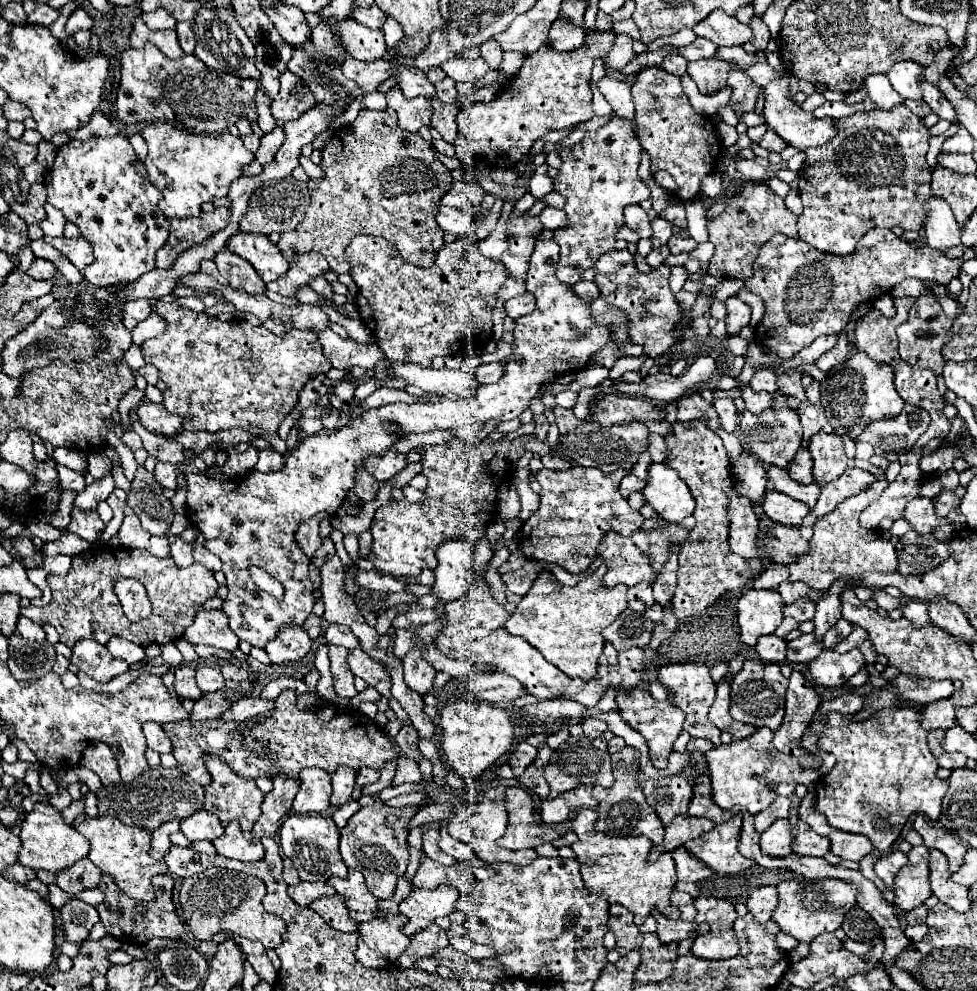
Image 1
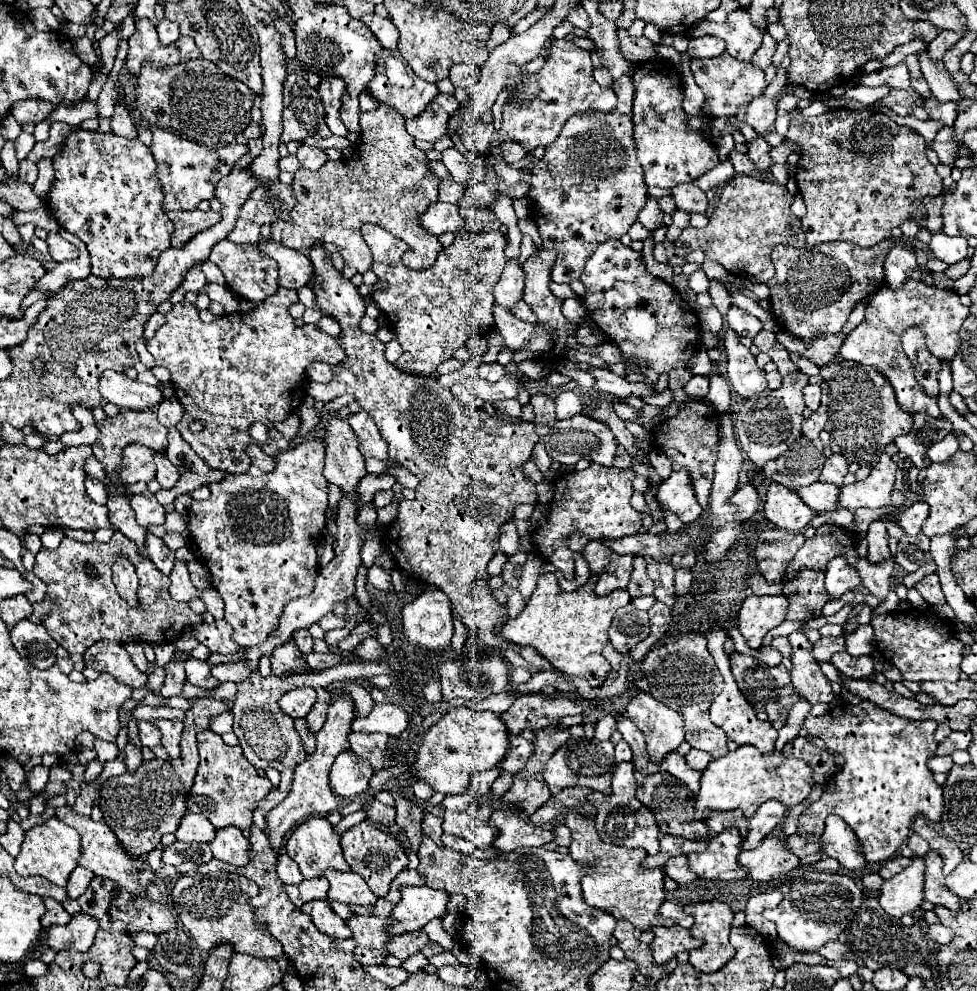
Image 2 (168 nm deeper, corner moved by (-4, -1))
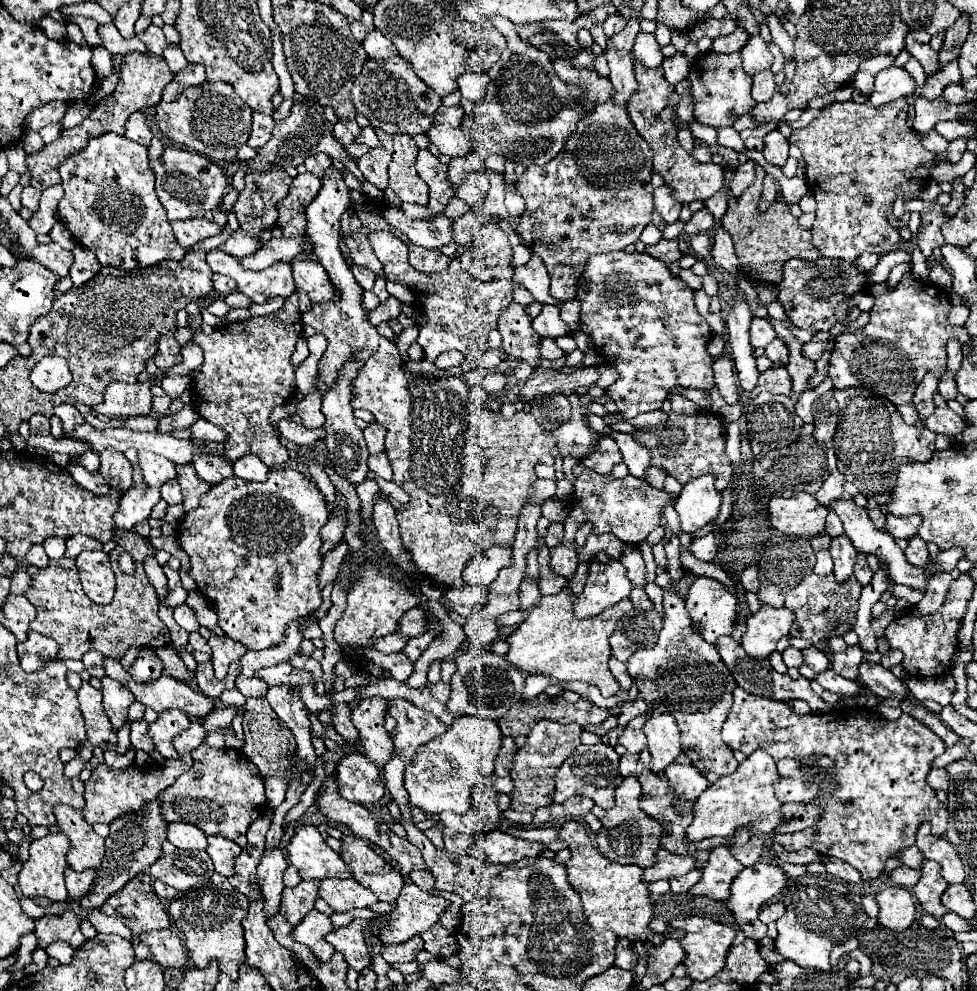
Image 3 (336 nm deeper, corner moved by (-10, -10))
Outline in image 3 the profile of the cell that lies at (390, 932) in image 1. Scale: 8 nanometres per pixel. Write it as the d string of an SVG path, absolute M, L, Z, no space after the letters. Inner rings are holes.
M353 920L349 926L327 934L327 942L333 944L335 950L339 950L345 956L347 964L357 972L361 972L371 964L371 956L367 952L367 942L363 936L365 926L367 920Z

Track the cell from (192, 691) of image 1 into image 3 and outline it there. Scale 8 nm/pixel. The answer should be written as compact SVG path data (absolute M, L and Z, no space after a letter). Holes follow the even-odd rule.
M209 662L197 666L197 670L195 670L195 680L197 680L199 690L201 690L205 696L209 696L209 698L219 698L223 690L235 686L235 676L231 676L231 674L229 674L225 680L217 680L215 674L213 674L213 666L211 666Z

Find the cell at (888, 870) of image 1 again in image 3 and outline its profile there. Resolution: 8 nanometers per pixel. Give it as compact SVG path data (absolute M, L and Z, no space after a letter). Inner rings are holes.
M899 866L895 868L891 874L889 874L891 882L895 886L905 886L905 888L913 888L919 878L921 878L921 872L919 870L913 870L913 868L907 868L907 866Z

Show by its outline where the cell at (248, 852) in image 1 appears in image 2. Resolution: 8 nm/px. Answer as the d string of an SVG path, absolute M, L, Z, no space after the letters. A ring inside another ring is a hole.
M237 827L217 829L215 839L209 843L213 857L235 867L245 867L249 861L249 839L243 837Z

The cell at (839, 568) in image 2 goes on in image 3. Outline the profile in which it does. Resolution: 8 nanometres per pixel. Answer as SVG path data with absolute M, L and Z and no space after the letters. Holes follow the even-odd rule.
M837 536L831 540L831 556L835 562L835 580L837 582L845 582L847 578L853 576L853 568L855 568L855 560L857 560L857 550L851 544L851 540L847 540L847 536Z

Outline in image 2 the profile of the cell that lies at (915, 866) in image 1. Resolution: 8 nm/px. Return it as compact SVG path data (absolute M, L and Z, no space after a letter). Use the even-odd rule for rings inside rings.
M913 857L911 865L905 871L897 873L889 881L883 881L881 895L879 895L879 905L891 917L903 917L905 913L917 911L921 907L921 903L923 903L923 881L925 881L925 863L923 863L923 859Z

